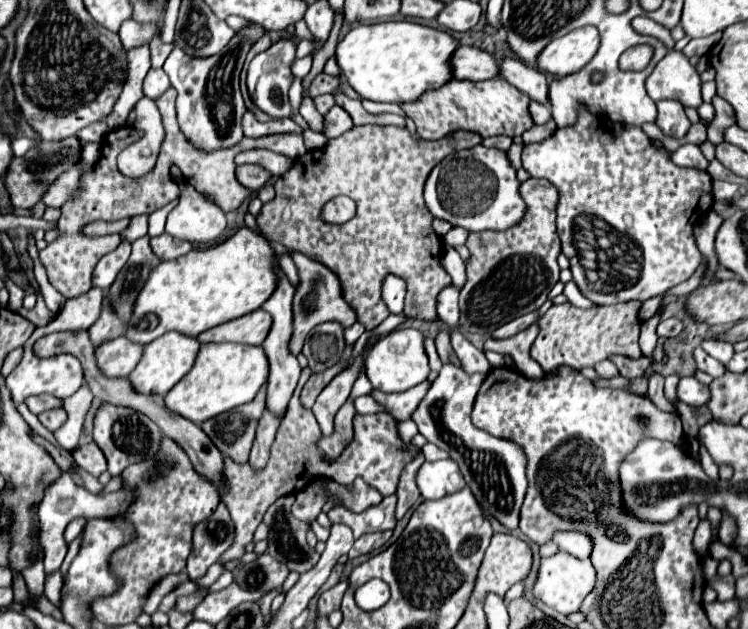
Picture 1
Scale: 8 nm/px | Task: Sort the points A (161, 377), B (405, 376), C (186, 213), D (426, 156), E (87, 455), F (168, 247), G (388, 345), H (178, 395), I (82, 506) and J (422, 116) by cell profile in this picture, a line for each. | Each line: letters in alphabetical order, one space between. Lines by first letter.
A
B G
C
D
E
F
H
I
J

